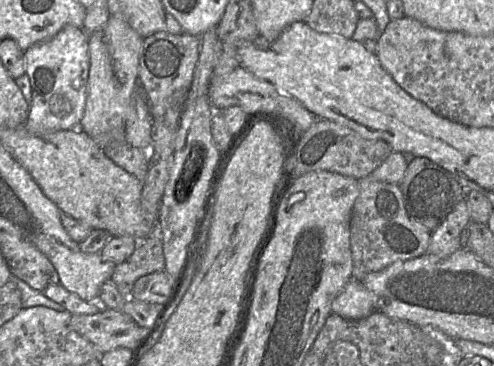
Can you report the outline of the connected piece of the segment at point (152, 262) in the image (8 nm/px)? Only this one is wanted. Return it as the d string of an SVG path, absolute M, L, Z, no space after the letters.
M158 220L152 233L148 237L139 240L132 255L116 265L111 279L121 294L129 297L137 279L164 270L164 267L162 231Z

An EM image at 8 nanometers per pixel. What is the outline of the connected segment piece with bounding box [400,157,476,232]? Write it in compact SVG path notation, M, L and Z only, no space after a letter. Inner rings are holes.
M415 157L408 164L400 187L411 220L431 232L445 220L460 201L466 200L468 191L476 191L463 188L452 173L425 157Z

